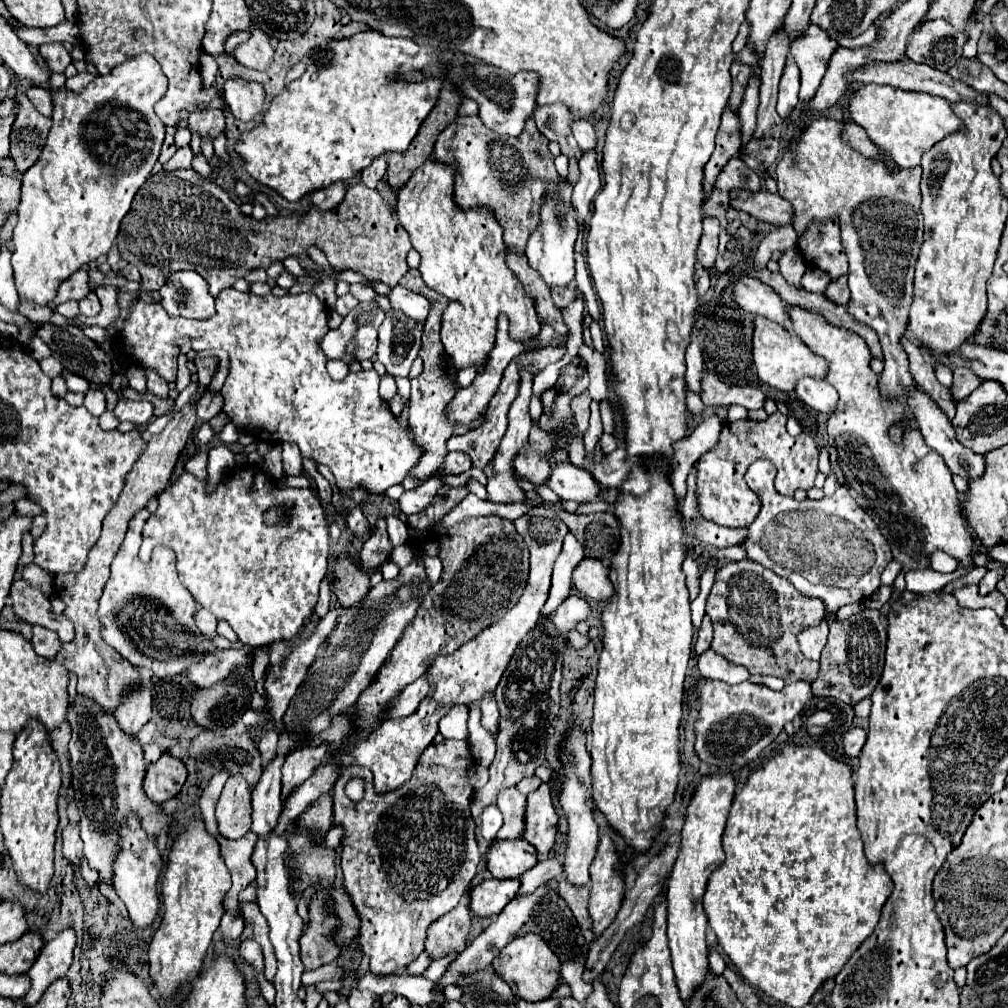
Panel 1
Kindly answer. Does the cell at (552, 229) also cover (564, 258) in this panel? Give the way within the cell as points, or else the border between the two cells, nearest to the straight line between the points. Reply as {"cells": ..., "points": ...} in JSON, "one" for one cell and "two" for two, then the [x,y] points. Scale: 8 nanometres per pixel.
{"cells":"one","points":[[553,244]]}

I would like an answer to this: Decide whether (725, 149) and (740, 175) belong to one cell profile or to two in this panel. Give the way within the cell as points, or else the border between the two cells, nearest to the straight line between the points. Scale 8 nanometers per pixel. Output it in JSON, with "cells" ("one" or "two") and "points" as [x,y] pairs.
{"cells":"two","points":[[713,189],[715,179],[718,178],[718,174],[728,163],[728,160],[739,155]]}

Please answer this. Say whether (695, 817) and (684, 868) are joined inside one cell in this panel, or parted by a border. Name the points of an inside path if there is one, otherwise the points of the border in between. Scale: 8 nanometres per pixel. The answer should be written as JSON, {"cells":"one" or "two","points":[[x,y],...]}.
{"cells":"one","points":[[688,843]]}

